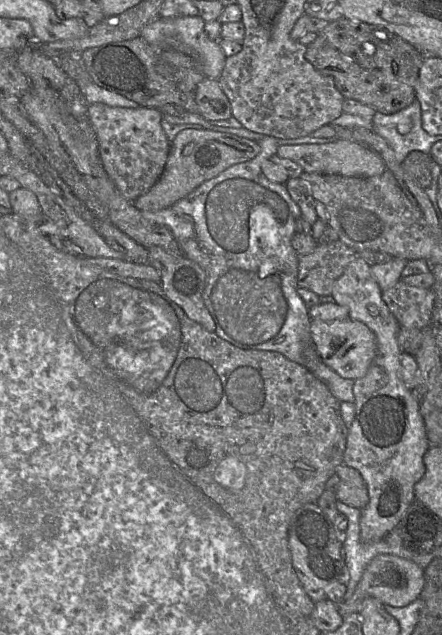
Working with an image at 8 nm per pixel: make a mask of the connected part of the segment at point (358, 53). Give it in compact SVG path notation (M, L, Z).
M342 17L329 22L307 46L305 58L331 77L344 99L355 99L376 111L392 114L415 99L416 82L425 55L383 26Z

